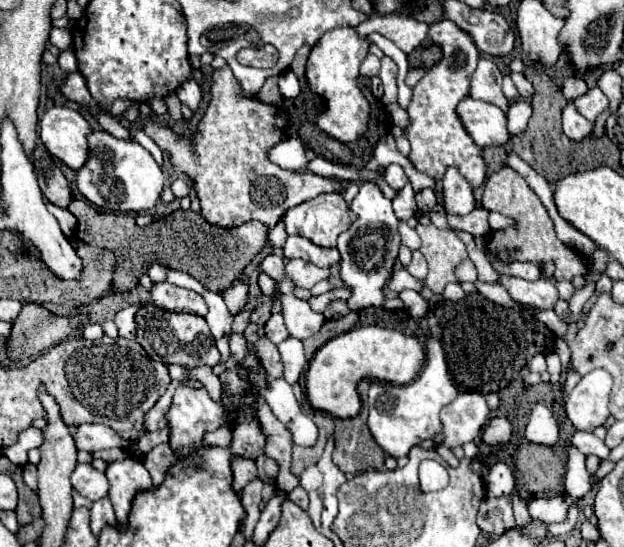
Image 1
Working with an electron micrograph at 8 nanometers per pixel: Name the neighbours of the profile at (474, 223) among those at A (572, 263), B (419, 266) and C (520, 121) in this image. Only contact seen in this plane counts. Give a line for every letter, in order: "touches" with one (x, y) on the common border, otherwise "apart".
A: touches (485, 208)
B: apart
C: apart

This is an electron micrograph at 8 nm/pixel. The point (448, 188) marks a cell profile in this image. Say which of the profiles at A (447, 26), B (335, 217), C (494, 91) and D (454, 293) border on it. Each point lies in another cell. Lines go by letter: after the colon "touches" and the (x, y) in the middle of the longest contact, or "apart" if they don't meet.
A: touches (460, 173)
B: apart
C: apart
D: apart

